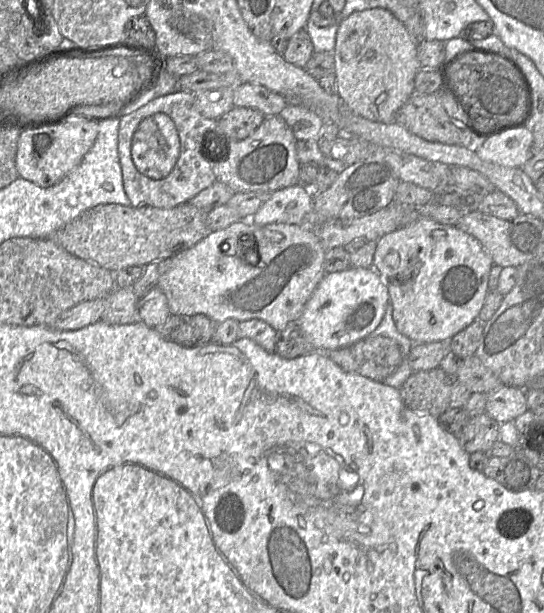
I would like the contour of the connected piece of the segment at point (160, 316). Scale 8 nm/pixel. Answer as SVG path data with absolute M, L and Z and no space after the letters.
M154 286L137 302L138 320L136 322L142 322L150 328L162 325L169 315L168 300L158 286Z

